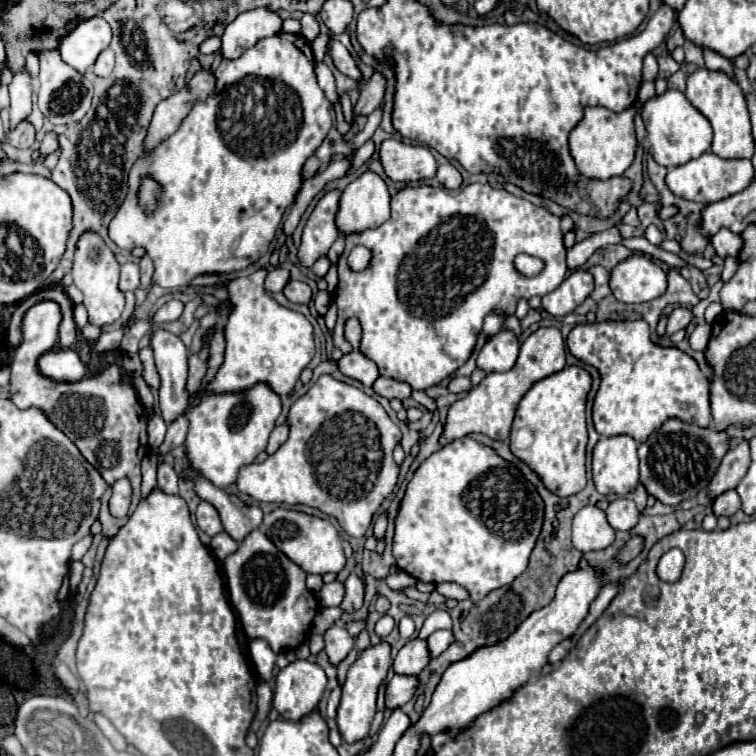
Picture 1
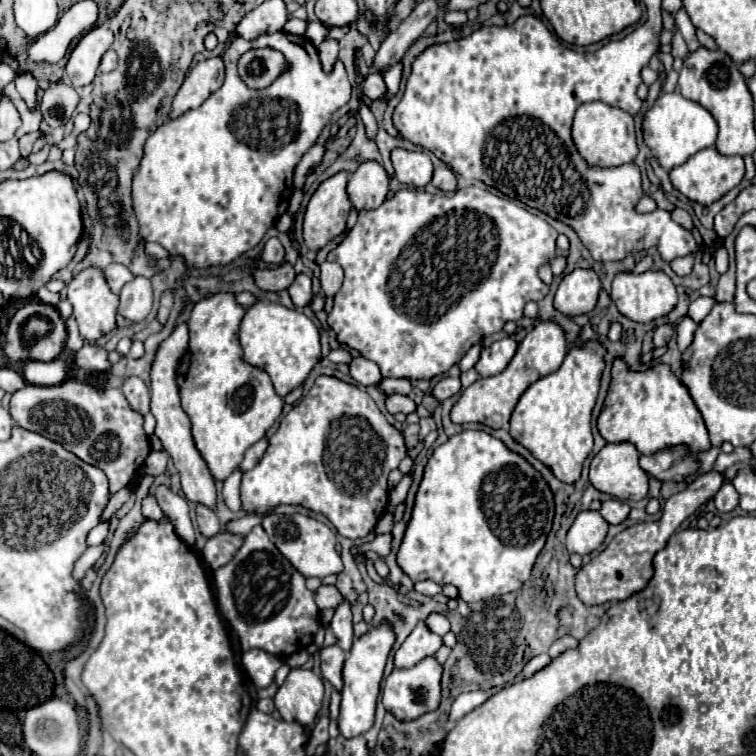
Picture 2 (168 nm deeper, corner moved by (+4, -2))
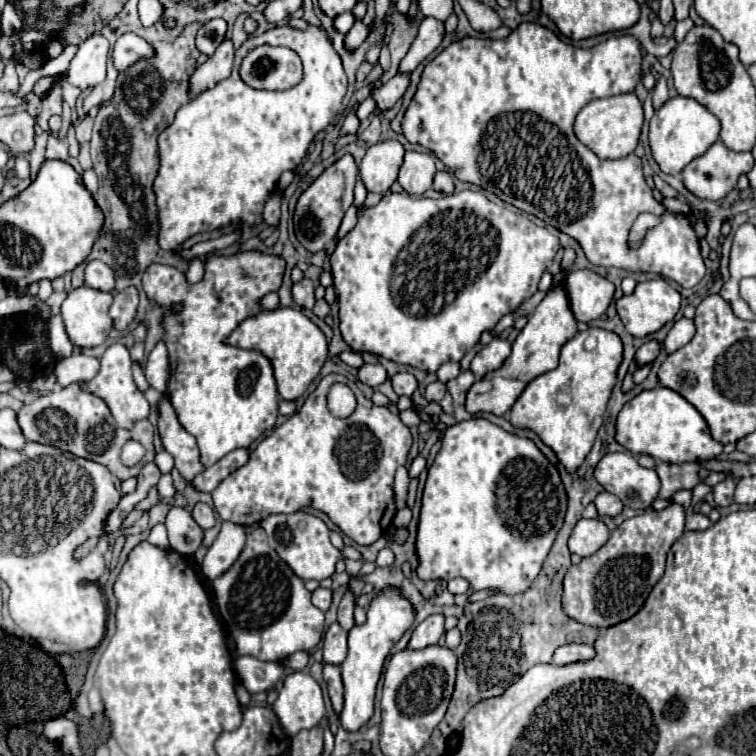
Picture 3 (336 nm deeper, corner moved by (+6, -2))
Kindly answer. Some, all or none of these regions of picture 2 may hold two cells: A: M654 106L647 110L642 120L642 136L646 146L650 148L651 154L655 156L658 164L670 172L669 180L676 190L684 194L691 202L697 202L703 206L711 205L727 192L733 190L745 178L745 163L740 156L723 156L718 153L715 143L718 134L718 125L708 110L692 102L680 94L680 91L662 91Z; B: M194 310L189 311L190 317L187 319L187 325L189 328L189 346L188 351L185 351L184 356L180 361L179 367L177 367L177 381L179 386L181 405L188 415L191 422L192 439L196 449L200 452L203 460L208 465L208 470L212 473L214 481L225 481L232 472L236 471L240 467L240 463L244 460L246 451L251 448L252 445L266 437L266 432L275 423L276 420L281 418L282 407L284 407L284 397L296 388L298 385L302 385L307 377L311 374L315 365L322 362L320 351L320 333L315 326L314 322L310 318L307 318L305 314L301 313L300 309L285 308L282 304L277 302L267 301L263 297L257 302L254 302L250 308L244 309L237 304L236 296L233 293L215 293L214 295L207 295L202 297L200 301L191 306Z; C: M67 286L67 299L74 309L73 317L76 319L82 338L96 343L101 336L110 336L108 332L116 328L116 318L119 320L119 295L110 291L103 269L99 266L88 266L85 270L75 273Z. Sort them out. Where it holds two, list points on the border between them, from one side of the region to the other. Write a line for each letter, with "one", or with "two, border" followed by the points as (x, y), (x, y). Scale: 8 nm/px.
A: two, border (714, 146), (710, 145), (696, 151), (669, 171)
B: two, border (245, 309), (238, 327), (241, 357), (261, 369), (269, 377), (273, 389), (283, 397)
C: one

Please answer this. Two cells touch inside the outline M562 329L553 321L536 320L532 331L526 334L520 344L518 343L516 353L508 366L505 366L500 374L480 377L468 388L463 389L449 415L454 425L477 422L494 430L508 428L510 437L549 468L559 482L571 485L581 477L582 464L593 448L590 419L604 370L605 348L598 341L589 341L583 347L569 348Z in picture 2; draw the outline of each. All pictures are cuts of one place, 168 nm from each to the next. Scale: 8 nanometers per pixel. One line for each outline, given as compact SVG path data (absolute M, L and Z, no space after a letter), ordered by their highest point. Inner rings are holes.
M538 321L532 331L518 343L516 353L505 369L495 376L480 377L459 393L458 400L453 404L450 419L454 425L485 424L494 430L508 428L510 417L518 399L526 388L542 377L556 372L568 351L567 338L558 324L553 321Z
M589 341L583 347L572 346L568 348L567 354L560 368L546 377L536 380L530 384L512 411L508 429L510 437L515 442L524 446L534 458L542 462L551 470L552 475L564 484L573 484L578 481L582 473L582 464L592 451L593 433L590 428L592 410L600 388L600 377L604 370L605 361L603 356L605 348L598 341Z

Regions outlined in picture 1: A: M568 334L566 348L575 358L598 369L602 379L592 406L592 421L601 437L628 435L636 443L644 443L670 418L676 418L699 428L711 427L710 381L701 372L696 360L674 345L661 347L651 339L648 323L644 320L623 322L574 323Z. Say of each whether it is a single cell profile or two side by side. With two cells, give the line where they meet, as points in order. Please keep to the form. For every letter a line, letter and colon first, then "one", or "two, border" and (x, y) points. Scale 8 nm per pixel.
A: one

